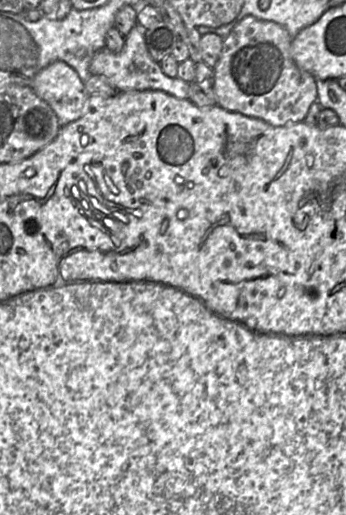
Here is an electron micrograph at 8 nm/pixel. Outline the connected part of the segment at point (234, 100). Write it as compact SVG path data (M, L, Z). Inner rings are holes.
M244 17L223 39L222 51L213 67L213 90L218 106L231 113L241 114L280 127L303 122L310 106L317 101L316 78L300 69L291 57L291 41L286 29L272 21Z

